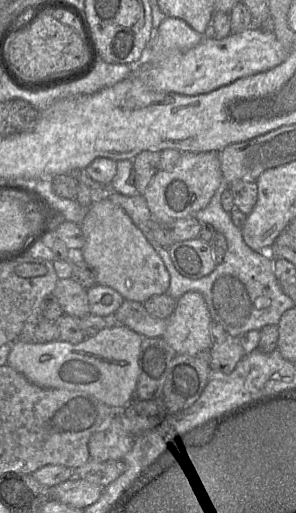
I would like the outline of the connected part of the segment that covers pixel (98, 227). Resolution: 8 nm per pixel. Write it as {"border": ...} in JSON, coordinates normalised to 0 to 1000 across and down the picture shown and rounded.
{"border":[[[368,388],[311,398],[270,444],[287,466],[274,485],[280,501],[297,520],[321,530],[328,554],[389,563],[426,585],[476,591],[510,577],[564,571],[574,558],[574,534],[551,507],[412,404]]]}

